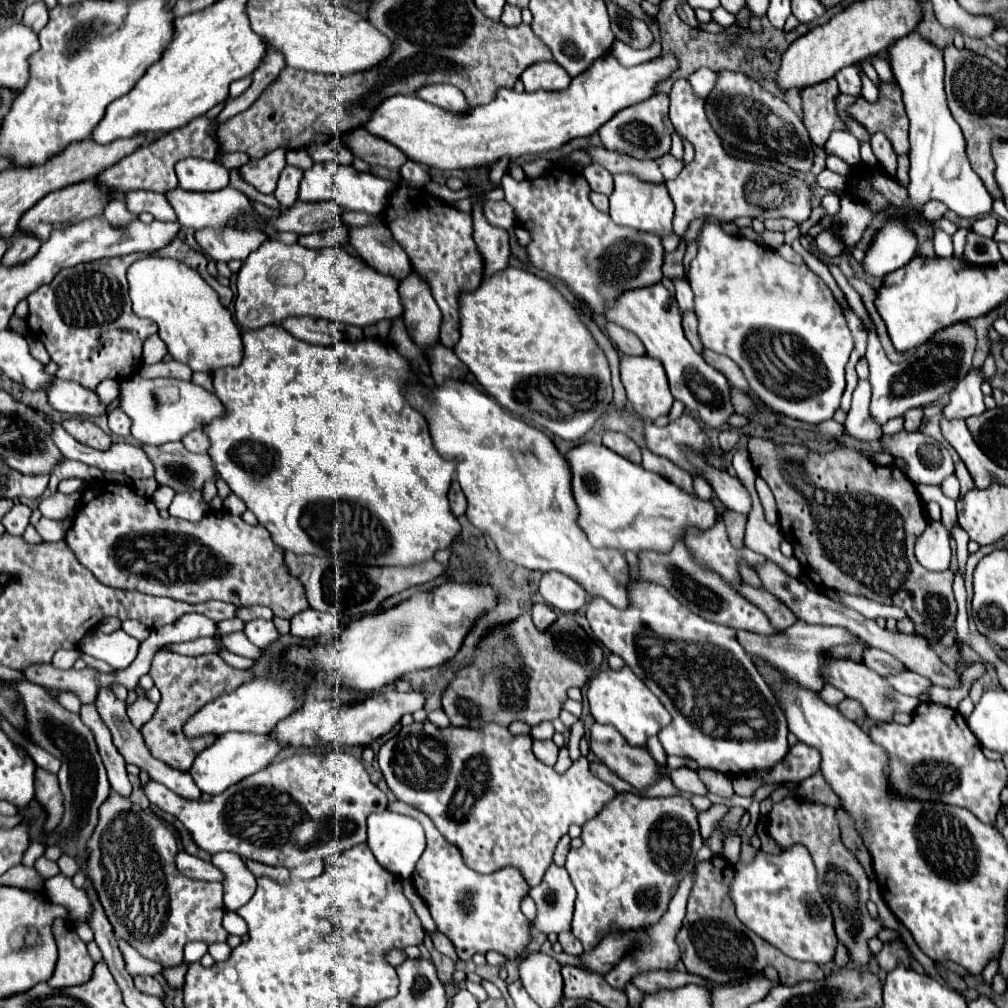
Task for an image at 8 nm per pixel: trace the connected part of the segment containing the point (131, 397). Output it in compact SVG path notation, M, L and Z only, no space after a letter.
M131 375L119 383L117 407L131 419L131 435L139 445L163 445L181 441L191 429L201 429L211 423L211 419L225 413L217 395L191 381L143 379L141 375Z

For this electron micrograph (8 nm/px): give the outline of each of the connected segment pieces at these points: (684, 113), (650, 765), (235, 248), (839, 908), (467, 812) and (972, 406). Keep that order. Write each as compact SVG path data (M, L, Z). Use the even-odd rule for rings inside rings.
M679 79L673 83L669 99L671 99L669 119L675 131L681 137L689 139L695 147L695 159L685 165L685 169L679 173L677 179L665 183L675 203L673 231L677 235L683 235L689 223L697 217L713 217L719 223L727 223L737 217L761 217L761 219L787 217L801 223L811 215L813 187L809 183L805 183L795 175L781 173L769 165L727 155L719 135L715 133L705 115L705 99L693 93L687 79Z
M593 723L589 747L601 759L601 763L637 789L645 789L661 777L649 751L627 745L625 737L613 725Z
M199 229L195 239L215 261L245 261L247 255L259 249L267 237L263 237L263 233L231 233L231 229Z
M785 797L783 801L775 803L773 811L769 813L769 833L781 849L787 849L795 843L801 843L809 849L819 873L819 889L823 897L827 897L827 903L831 905L831 913L835 917L835 933L839 941L847 945L851 963L859 969L865 969L871 957L867 941L875 937L877 931L883 929L883 925L881 919L871 919L871 915L867 913L865 903L869 901L869 879L857 857L841 841L841 829L835 819L835 809L821 803Z
M427 719L421 721L421 723L411 723L411 725L403 727L393 739L389 739L389 741L385 741L385 743L381 745L377 759L379 759L379 767L381 767L381 771L383 771L383 777L385 777L385 781L387 781L387 785L389 785L389 789L393 791L393 795L395 795L399 801L403 801L403 803L407 803L407 805L411 805L411 807L423 811L423 813L435 823L435 827L439 829L439 833L441 833L451 845L455 845L455 847L461 851L461 857L463 857L463 861L465 861L467 867L471 867L473 871L479 871L479 873L493 873L493 871L497 871L497 869L503 869L503 867L507 867L507 865L513 865L513 867L521 869L523 877L525 877L525 880L531 887L539 885L539 881L543 879L545 869L553 863L555 845L557 845L559 839L567 833L567 829L569 829L571 825L585 825L591 817L595 817L595 815L599 813L599 809L603 809L603 805L609 801L609 797L615 795L613 787L609 787L607 783L603 783L601 779L597 779L597 777L589 771L589 761L587 761L585 757L579 757L579 759L577 759L577 767L569 767L569 771L567 771L565 775L559 775L559 773L553 771L553 767L543 765L543 763L533 755L533 751L531 751L531 737L529 737L529 735L511 737L511 733L509 733L507 729L503 729L503 727L499 727L499 725L495 725L495 723L487 723L487 725L483 725L481 729L469 729L469 727L447 727L447 729L439 729L437 725L433 725L433 723L427 721Z
M975 369L949 393L949 403L945 405L943 415L947 419L967 419L973 415L981 415L983 411L985 403L981 393L981 375L979 369Z

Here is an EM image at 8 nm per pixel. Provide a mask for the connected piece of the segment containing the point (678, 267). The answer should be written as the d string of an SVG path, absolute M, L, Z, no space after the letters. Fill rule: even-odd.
M681 241L679 247L673 253L667 253L667 261L663 263L663 275L667 279L683 277L683 255L685 255L685 243Z

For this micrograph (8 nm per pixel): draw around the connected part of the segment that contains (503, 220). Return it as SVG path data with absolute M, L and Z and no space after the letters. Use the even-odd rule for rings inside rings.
M487 201L485 213L487 213L487 219L491 221L491 225L499 225L503 229L511 229L517 221L515 211L507 201Z

